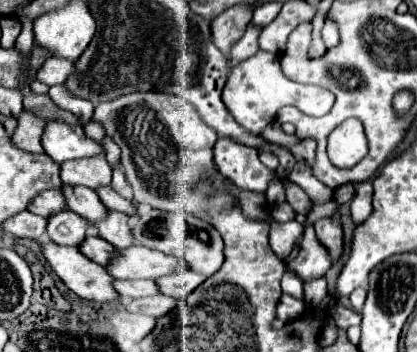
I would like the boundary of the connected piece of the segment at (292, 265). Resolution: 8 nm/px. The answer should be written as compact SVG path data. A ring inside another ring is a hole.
M306 226L304 236L300 240L300 252L294 260L288 262L288 268L294 270L302 280L318 278L326 274L326 270L332 266L328 250L322 246L322 242L316 238L316 232L312 226Z

